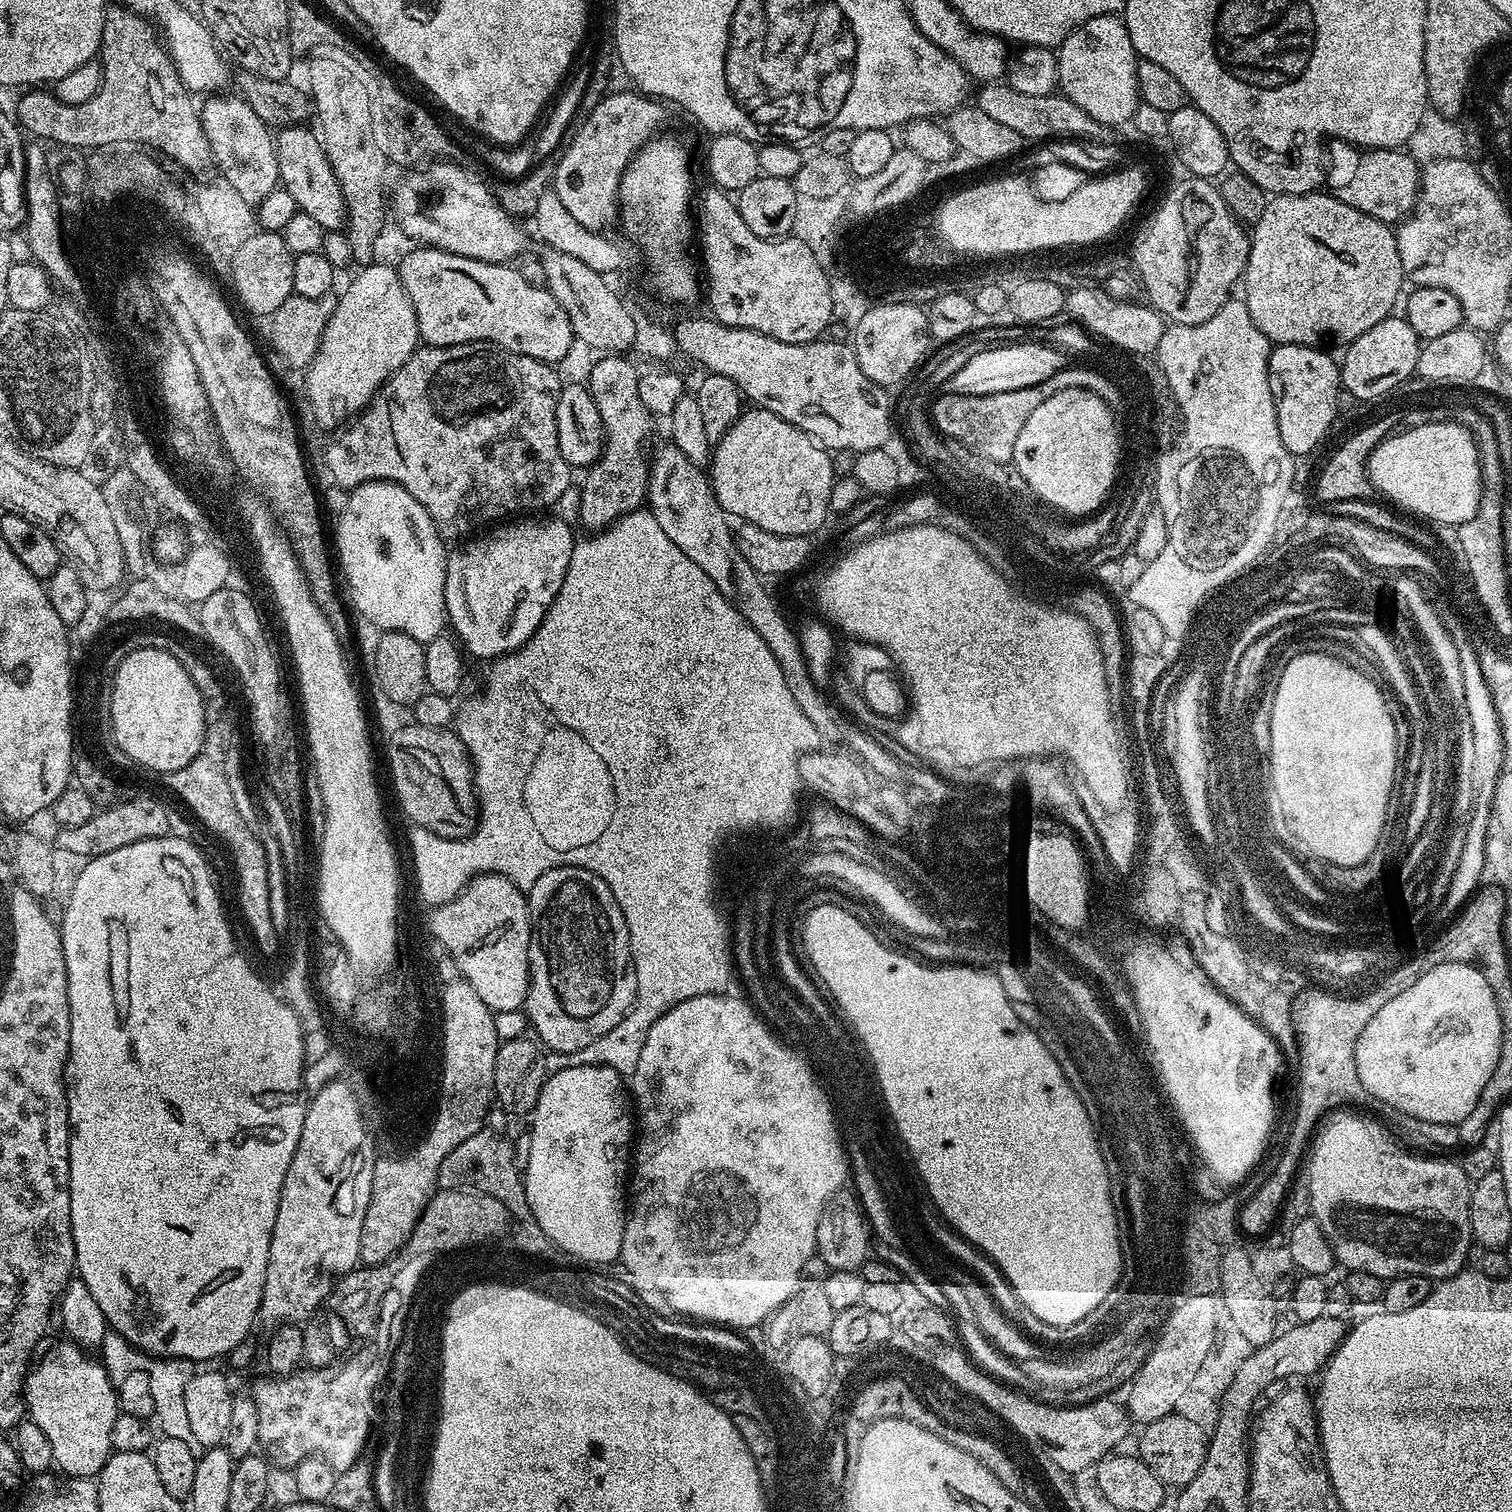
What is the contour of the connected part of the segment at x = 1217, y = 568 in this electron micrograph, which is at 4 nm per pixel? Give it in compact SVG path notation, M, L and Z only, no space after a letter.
M1230 298L1206 322L1197 324L1172 324L1165 327L1162 342L1158 342L1154 355L1167 369L1169 380L1187 413L1188 436L1185 444L1164 456L1160 465L1160 484L1157 488L1158 507L1166 518L1166 546L1160 560L1144 572L1140 584L1126 589L1127 598L1140 600L1140 607L1162 622L1168 638L1174 638L1174 630L1184 630L1188 613L1197 600L1220 580L1228 580L1232 572L1240 572L1272 536L1272 524L1276 524L1276 508L1285 508L1293 491L1292 479L1296 476L1297 461L1282 446L1282 434L1278 434L1278 414L1274 410L1274 398L1270 394L1268 356L1273 345L1254 326L1250 310L1243 299Z

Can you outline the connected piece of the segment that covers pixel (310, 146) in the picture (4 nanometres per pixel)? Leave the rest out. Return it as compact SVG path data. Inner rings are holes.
M308 126L281 127L274 139L280 184L290 194L290 198L294 198L297 209L316 219L325 233L341 231L346 224L345 202L334 170L331 169L326 154L322 152L313 129Z

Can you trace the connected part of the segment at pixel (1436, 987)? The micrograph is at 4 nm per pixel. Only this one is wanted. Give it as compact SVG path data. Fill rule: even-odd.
M1446 962L1442 966L1434 966L1422 978L1414 982L1414 986L1406 986L1398 998L1390 998L1370 1022L1366 1022L1366 1030L1356 1043L1356 1069L1362 1086L1374 1098L1386 1102L1394 1110L1402 1110L1402 1114L1410 1114L1414 1118L1422 1118L1426 1122L1442 1122L1443 1124L1460 1124L1469 1119L1474 1106L1480 1103L1482 1090L1486 1090L1486 1082L1490 1082L1490 1074L1494 1074L1494 1066L1498 1066L1498 1058L1502 1054L1502 1014L1498 1014L1498 1002L1490 990L1490 982L1481 974L1474 964L1459 964L1458 962Z

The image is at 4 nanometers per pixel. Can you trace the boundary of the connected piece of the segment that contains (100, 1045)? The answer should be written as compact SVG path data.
M167 834L149 840L136 841L132 845L111 850L108 854L89 859L76 876L72 884L72 893L68 896L68 905L64 908L64 921L58 924L62 938L62 950L66 958L66 974L68 975L68 993L70 994L70 1050L68 1065L64 1067L64 1078L68 1090L68 1149L70 1150L70 1222L76 1247L76 1272L87 1289L98 1302L98 1307L105 1315L105 1322L111 1331L121 1335L130 1345L139 1348L150 1357L172 1357L188 1359L195 1362L212 1360L215 1356L227 1357L243 1340L249 1339L252 1323L257 1323L260 1311L260 1299L266 1282L266 1266L270 1258L270 1238L274 1230L274 1218L278 1218L278 1202L282 1194L282 1182L286 1182L286 1170L290 1170L290 1158L294 1158L294 1150L298 1150L298 1138L302 1138L302 1122L308 1109L309 1093L302 1090L304 1070L300 1064L300 1028L296 1028L296 1016L284 1008L284 1004L276 1004L268 992L264 992L267 979L255 972L248 965L246 957L240 953L236 940L232 937L232 928L228 925L228 916L220 905L220 896L216 893L216 884L212 881L212 872L204 861L204 856L188 840L180 836Z

